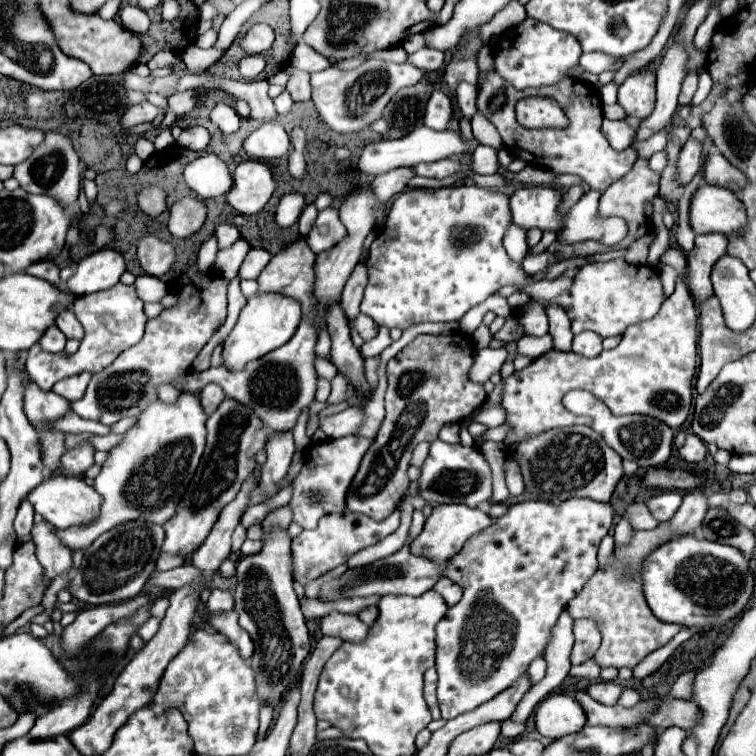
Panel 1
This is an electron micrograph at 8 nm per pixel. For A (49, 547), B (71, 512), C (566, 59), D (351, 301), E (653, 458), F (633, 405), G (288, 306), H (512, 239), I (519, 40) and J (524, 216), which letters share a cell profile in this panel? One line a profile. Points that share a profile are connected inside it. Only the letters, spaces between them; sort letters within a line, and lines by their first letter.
A
B
C I
D
E
F
G
H
J

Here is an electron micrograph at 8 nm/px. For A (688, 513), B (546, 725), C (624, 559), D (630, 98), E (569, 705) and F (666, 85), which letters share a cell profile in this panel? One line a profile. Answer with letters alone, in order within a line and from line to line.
A C
B E
D
F

